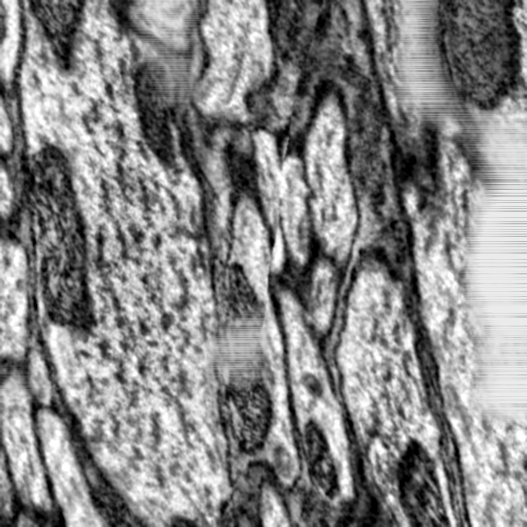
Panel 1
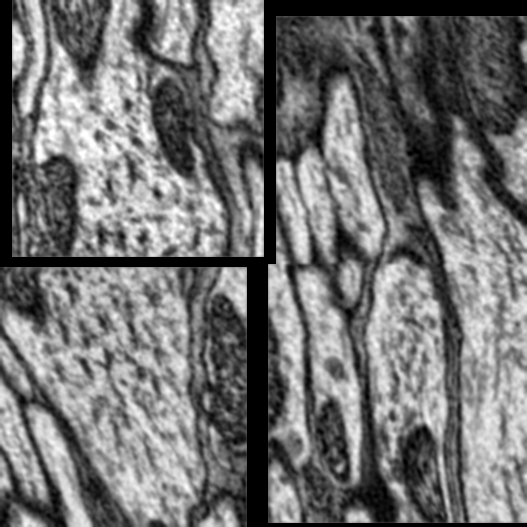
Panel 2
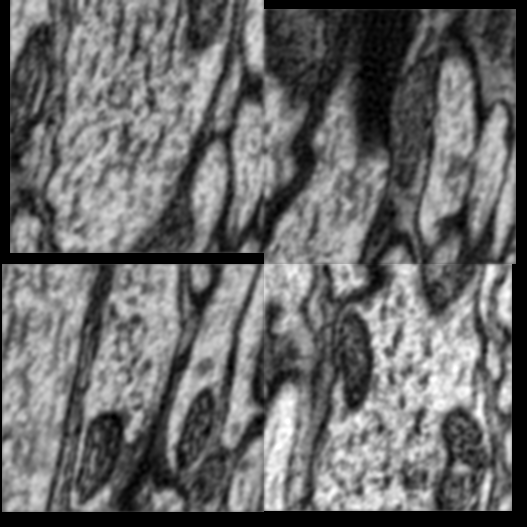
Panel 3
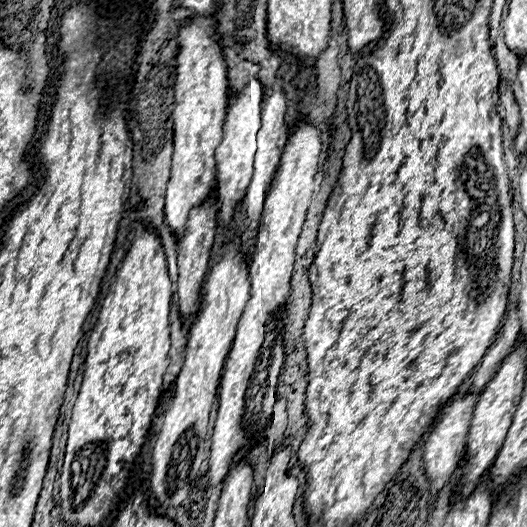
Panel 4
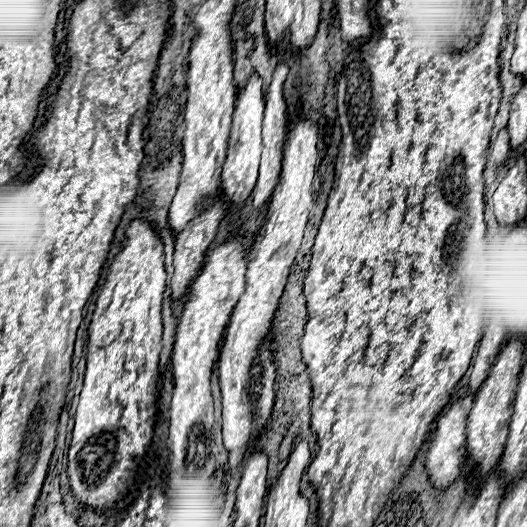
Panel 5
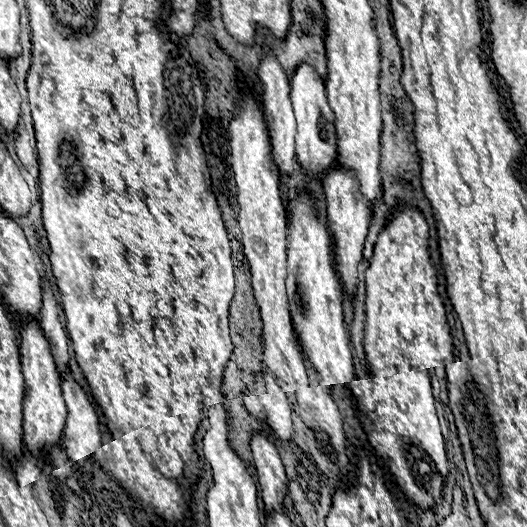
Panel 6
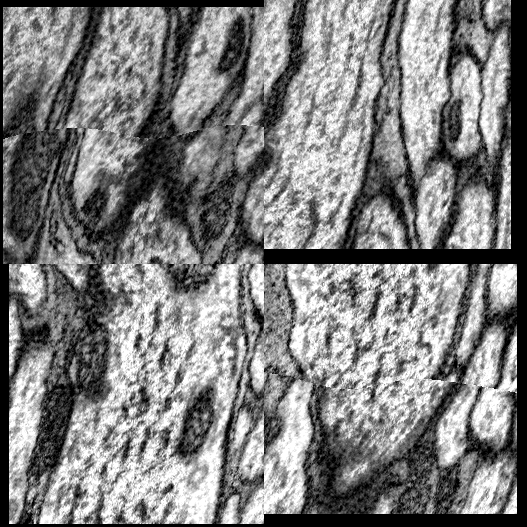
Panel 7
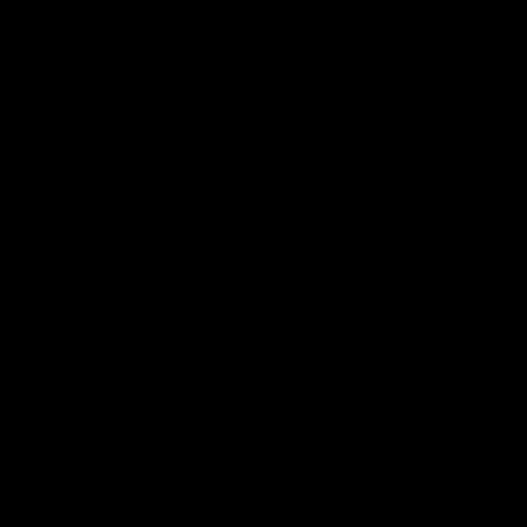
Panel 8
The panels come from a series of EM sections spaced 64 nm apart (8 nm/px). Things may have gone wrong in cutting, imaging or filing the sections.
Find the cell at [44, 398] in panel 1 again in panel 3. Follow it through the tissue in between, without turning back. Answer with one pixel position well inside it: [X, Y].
[229, 94]

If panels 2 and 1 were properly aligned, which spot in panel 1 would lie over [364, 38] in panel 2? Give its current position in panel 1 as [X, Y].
[357, 46]

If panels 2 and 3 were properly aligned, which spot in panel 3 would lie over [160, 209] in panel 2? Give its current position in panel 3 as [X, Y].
[378, 453]

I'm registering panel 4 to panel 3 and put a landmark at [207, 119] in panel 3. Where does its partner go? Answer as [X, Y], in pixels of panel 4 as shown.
[468, 380]

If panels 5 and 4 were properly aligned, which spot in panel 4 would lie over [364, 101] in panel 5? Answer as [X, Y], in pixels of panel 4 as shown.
[371, 105]

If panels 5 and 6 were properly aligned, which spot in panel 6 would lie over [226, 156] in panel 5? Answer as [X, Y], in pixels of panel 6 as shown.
[330, 135]

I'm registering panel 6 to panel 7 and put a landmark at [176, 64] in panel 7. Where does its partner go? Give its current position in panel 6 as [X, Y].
[355, 319]

